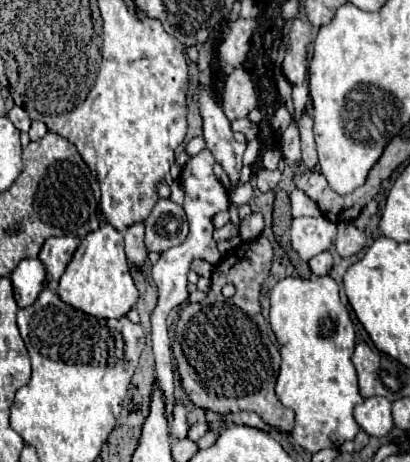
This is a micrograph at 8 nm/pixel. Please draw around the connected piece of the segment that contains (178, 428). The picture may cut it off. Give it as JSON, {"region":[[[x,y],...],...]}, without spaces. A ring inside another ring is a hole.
{"region":[[[178,401],[174,407],[174,419],[170,423],[170,431],[172,437],[176,439],[184,439],[188,435],[188,421],[186,421],[186,407]]]}

